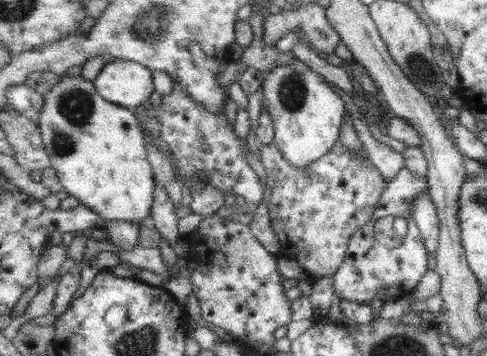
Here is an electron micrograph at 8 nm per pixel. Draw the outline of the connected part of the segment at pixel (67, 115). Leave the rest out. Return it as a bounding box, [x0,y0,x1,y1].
[39,73,156,226]

